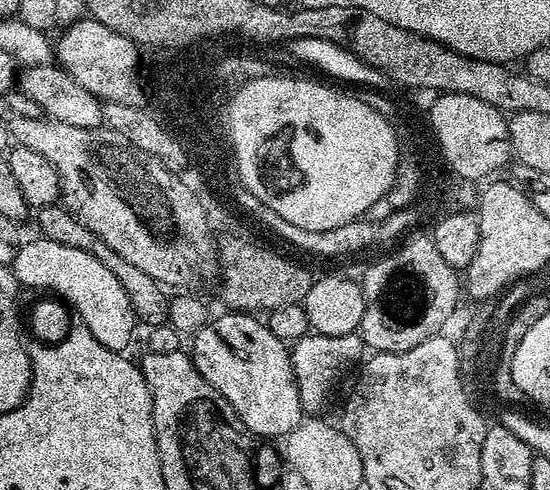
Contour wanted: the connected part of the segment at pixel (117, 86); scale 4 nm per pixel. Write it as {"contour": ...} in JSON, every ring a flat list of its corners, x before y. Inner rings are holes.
{"contour":[[80,19,68,24,67,29,54,42,54,60,85,91,99,98,100,102,116,101,126,105,143,105,143,85,139,82,139,53,134,41,109,31,105,23,94,19]]}

